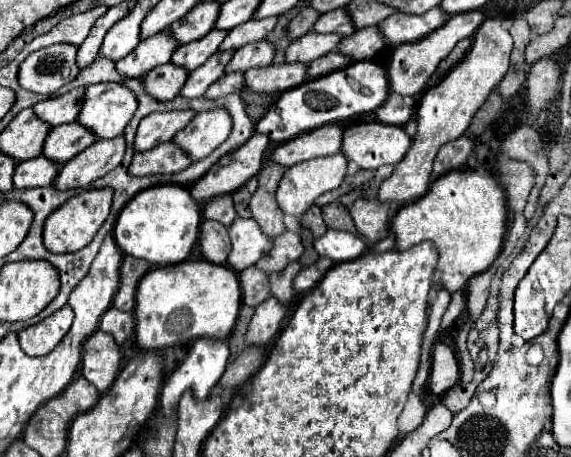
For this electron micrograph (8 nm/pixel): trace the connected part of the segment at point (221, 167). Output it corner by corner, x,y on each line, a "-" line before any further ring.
254,133
242,147
224,155
202,179
198,179
190,187
192,199
204,203
212,197
228,195
242,187
250,177
258,175
266,145
268,145
266,135

